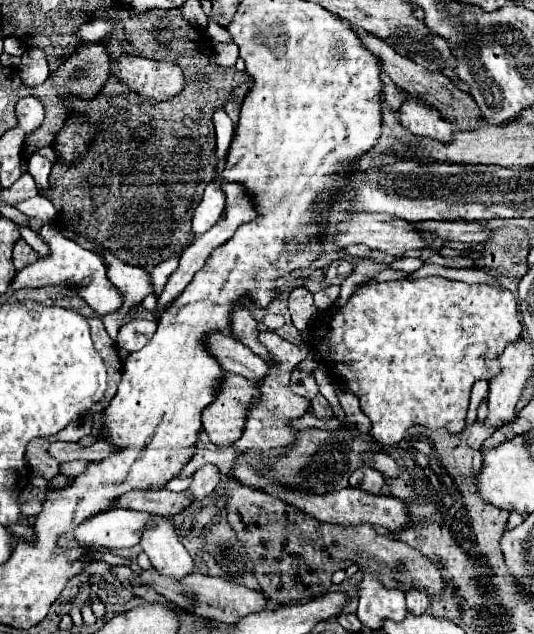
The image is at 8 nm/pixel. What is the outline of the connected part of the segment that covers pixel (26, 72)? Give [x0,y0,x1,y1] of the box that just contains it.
[18,48,48,88]

